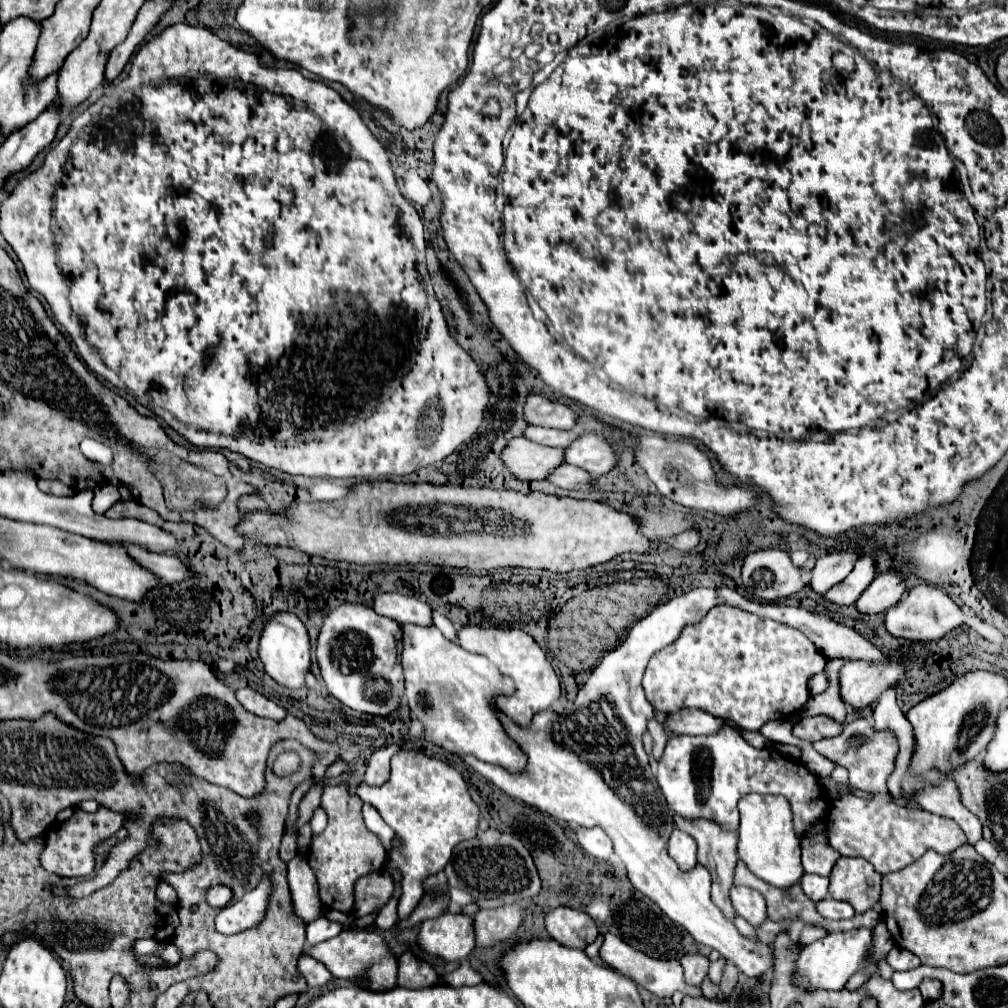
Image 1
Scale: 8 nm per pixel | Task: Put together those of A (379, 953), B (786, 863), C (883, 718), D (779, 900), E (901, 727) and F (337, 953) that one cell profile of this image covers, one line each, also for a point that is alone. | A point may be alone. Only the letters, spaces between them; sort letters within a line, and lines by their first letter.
A F
B
C E
D

